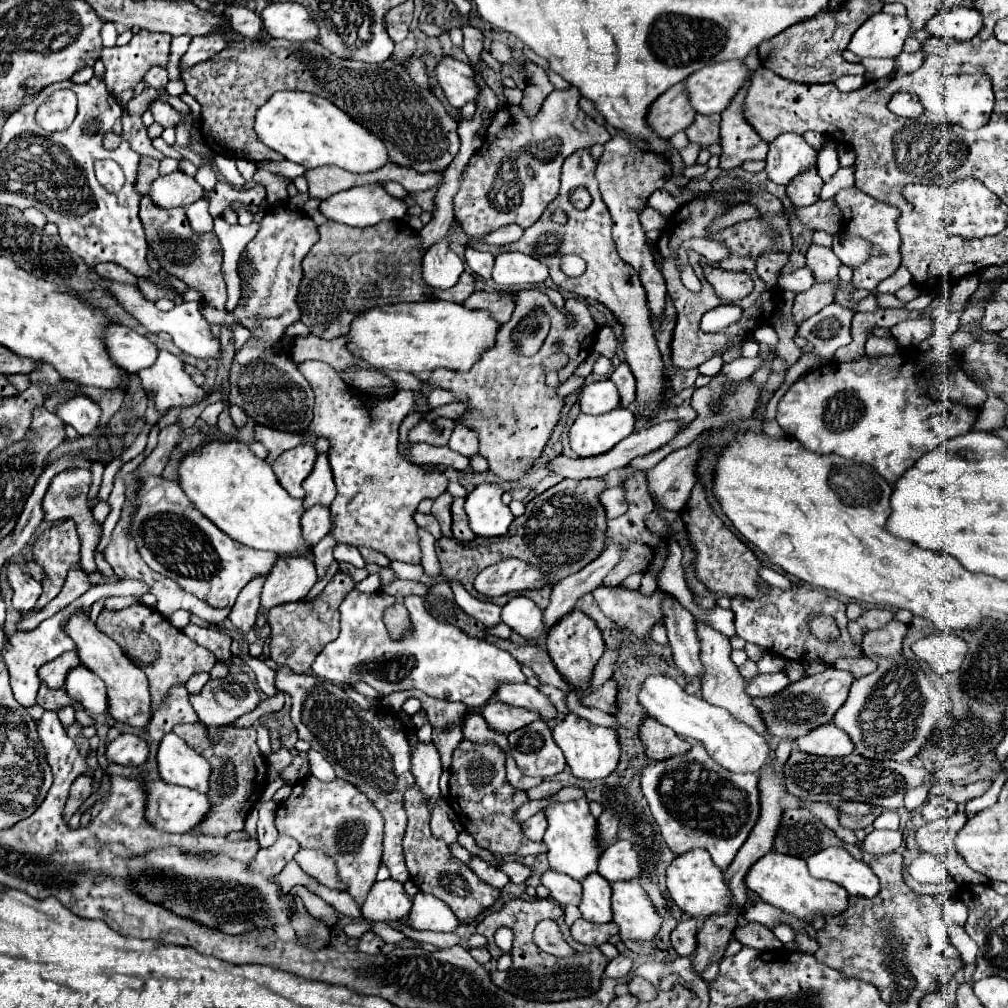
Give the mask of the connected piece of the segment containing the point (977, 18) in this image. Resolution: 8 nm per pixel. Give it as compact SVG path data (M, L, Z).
M953 7L949 11L941 11L933 15L925 31L943 39L955 39L955 41L967 41L973 39L983 29L983 17L977 9L965 9L965 7Z

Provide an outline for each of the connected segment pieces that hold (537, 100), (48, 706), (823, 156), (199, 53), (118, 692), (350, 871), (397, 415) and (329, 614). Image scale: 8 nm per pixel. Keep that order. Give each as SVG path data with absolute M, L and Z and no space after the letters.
M531 61L519 65L527 73L527 87L523 89L523 101L521 109L529 115L535 117L535 113L541 109L541 103L547 99L547 95L553 91L553 85L547 79L547 71Z
M45 685L39 687L39 693L37 693L37 705L43 707L45 711L57 711L65 705L71 705L73 701L69 699L69 695L65 691L53 691L53 689L47 689Z
M827 140L819 151L817 151L817 171L823 181L829 181L835 171L839 169L839 159L837 159L837 145L833 141Z
M213 33L209 37L193 37L189 49L185 51L185 55L179 61L179 71L185 71L197 63L211 59L215 53L223 51L225 47L227 47L227 43L225 43L223 33Z
M73 615L67 621L65 629L67 635L77 643L77 653L81 663L105 681L107 695L109 695L109 713L113 715L113 719L133 727L147 727L147 721L151 719L151 695L149 695L149 685L143 669L133 665L123 655L121 647L111 637L103 635L87 615Z
M313 775L301 779L285 803L277 809L277 829L291 835L303 849L319 849L337 863L341 881L349 885L349 893L361 905L375 883L377 869L383 855L383 817L355 785L335 779L331 783L319 781Z
M305 361L299 365L301 373L305 379L311 383L313 393L315 393L315 417L309 429L303 433L285 433L285 431L275 431L263 425L255 427L255 437L269 449L267 463L273 463L283 451L296 447L302 443L304 434L317 433L321 437L327 437L331 441L329 449L329 461L337 485L337 497L331 503L331 519L333 527L331 533L339 543L347 543L353 547L369 547L375 551L381 551L387 555L391 561L405 561L405 563L421 563L421 549L419 549L419 537L417 537L417 523L413 521L413 515L417 511L417 505L423 499L437 499L441 493L447 491L449 479L443 471L433 469L425 471L407 459L399 455L397 449L397 429L401 421L405 419L407 413L415 409L415 399L411 391L397 391L391 397L377 399L377 403L371 405L369 397L363 397L363 393L347 387L343 379L337 375L337 371L323 363L323 361Z
M337 573L323 593L311 601L297 601L297 603L283 603L267 613L267 621L271 625L271 659L281 665L289 667L295 673L307 673L315 661L315 657L323 651L323 647L337 639L339 635L339 605L343 597L355 589L355 581L347 573Z

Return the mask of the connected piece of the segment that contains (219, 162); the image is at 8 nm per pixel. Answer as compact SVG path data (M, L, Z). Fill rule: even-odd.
M219 155L219 157L215 157L215 167L221 171L221 175L223 175L223 177L233 185L233 187L241 189L241 187L245 185L245 179L243 179L241 173L237 171L233 159L227 159L227 157Z

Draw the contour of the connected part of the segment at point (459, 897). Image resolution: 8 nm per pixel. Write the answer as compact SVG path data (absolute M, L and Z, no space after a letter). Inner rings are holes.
M411 787L403 795L403 805L409 817L407 833L403 839L403 851L405 851L405 863L411 875L411 881L419 887L419 891L435 895L443 903L451 907L451 911L459 917L461 923L469 923L477 919L481 913L489 911L499 899L501 899L501 889L491 887L489 883L481 881L465 863L455 859L449 853L447 843L441 839L435 839L429 829L429 811L431 807L427 805L427 797L419 791L419 787Z

